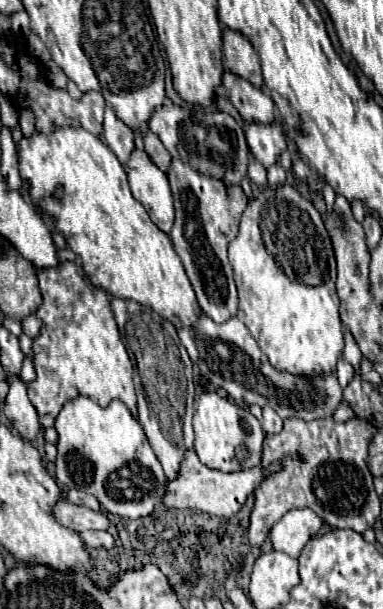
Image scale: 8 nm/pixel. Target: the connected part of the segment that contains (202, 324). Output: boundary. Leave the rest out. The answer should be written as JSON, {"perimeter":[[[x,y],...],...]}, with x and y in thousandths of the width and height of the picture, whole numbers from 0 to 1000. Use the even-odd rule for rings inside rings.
{"perimeter":[[[525,516],[504,542],[520,575],[520,588],[509,591],[509,598],[546,627],[582,637],[619,663],[671,663],[676,670],[708,667],[739,690],[770,683],[812,693],[833,686],[869,686],[875,673],[896,660],[896,637],[885,634],[875,611],[859,617],[812,621],[775,617],[744,608],[718,608],[718,601],[702,598],[697,585],[681,578],[676,565],[624,522],[598,522],[593,529],[567,532]]]}

